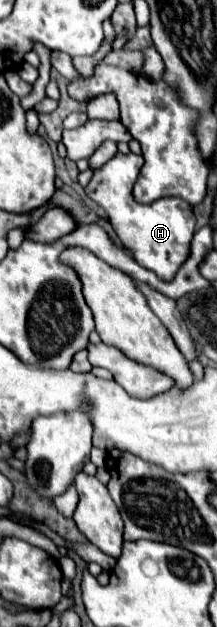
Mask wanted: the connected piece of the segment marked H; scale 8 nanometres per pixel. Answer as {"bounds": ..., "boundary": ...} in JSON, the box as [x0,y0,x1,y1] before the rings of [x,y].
{"bounds":[86,153,196,281],"boundary":[[[118,153],[102,169],[98,169],[86,187],[86,195],[108,213],[108,221],[122,245],[132,251],[134,259],[154,271],[162,281],[172,281],[176,271],[190,255],[190,241],[196,229],[192,205],[184,199],[158,199],[150,205],[140,205],[132,197],[132,187],[140,173],[140,155]]]}

